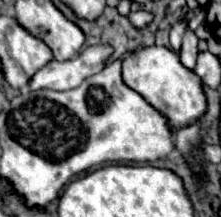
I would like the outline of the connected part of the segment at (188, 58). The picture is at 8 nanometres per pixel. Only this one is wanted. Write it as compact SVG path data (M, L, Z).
M186 26L186 32L184 32L184 42L182 42L182 50L180 50L180 60L186 68L194 68L196 64L196 54L198 54L198 36L194 30L190 30Z

